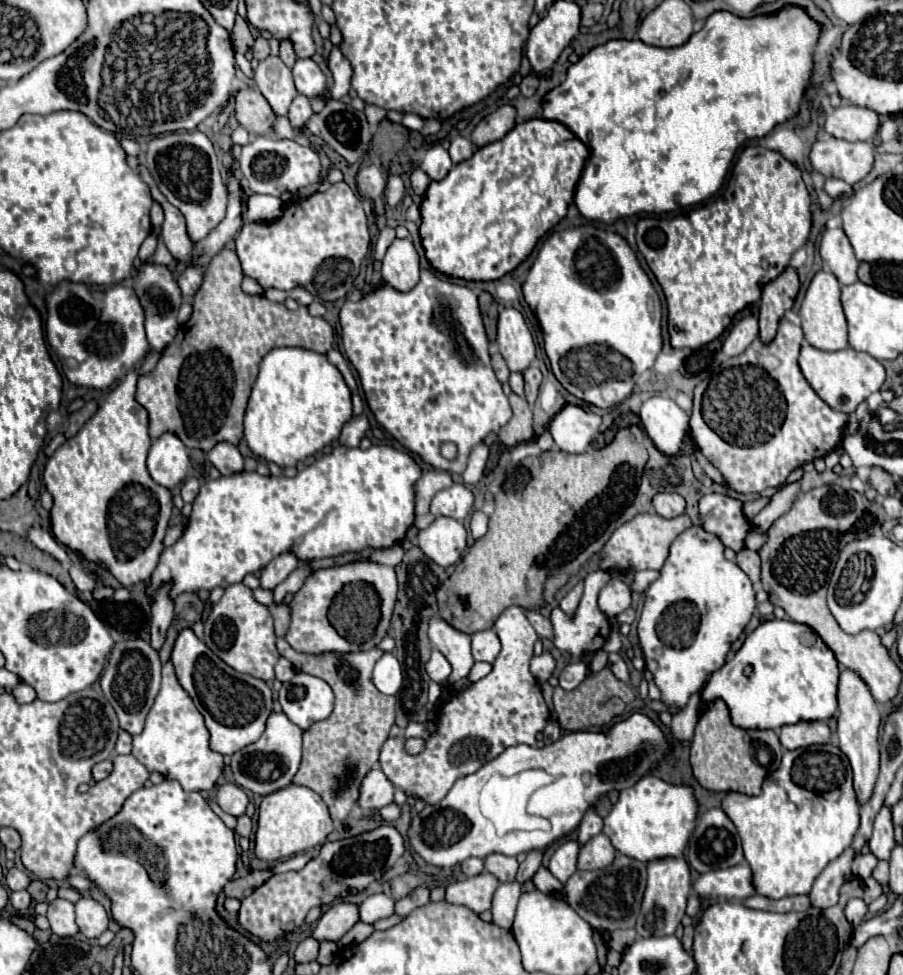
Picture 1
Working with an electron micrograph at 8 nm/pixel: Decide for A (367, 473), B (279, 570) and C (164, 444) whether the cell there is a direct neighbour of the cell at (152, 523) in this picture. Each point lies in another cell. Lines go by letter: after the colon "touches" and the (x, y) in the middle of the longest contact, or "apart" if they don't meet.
A: touches (156, 564)
B: apart
C: touches (150, 474)

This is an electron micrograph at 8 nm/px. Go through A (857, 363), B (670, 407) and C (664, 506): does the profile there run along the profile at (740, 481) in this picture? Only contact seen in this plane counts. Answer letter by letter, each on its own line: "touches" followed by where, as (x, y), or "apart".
A: touches (814, 389)
B: touches (688, 424)
C: apart

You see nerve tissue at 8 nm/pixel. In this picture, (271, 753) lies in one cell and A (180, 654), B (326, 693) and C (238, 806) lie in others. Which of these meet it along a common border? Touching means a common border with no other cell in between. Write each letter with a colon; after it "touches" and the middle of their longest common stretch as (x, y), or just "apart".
A: touches (257, 739)
B: touches (292, 721)
C: touches (240, 787)

